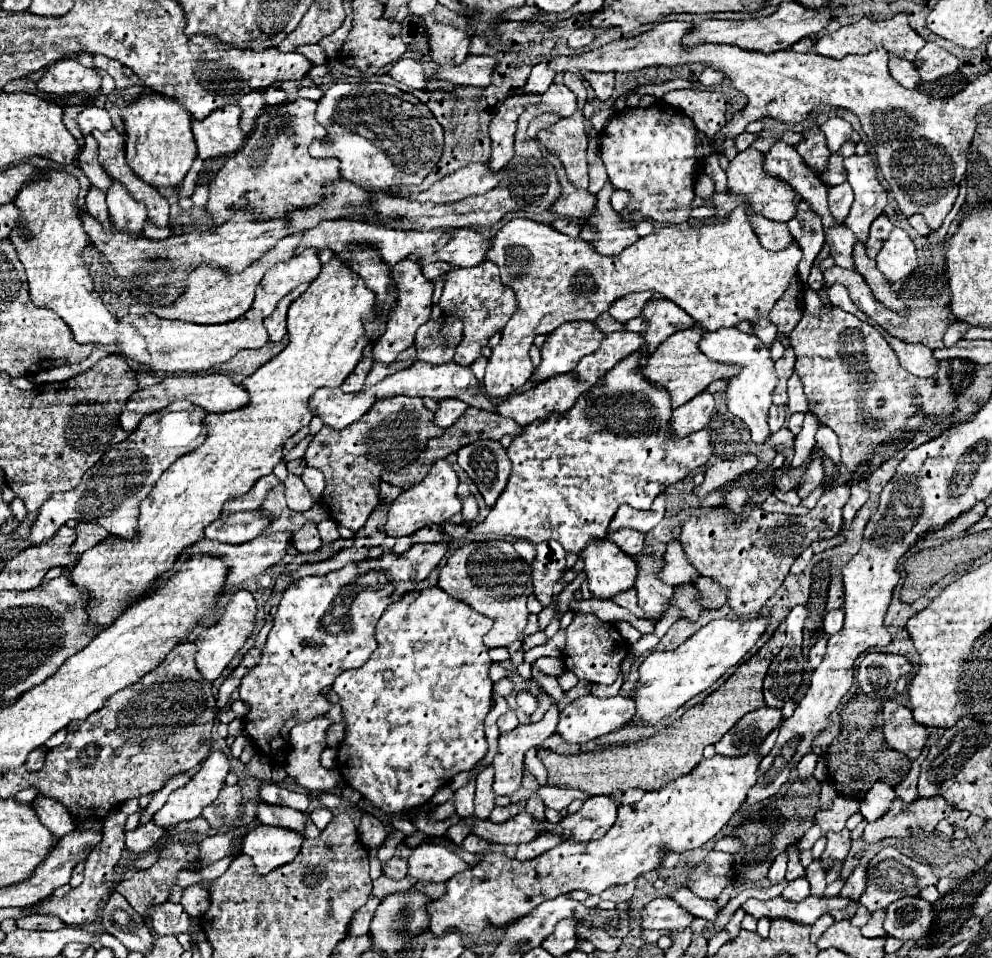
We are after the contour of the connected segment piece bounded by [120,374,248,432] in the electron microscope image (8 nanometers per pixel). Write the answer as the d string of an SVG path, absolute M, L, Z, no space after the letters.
M188 374L188 376L172 376L172 378L164 378L162 382L154 384L146 389L135 392L122 406L122 414L120 414L120 424L126 432L132 432L140 420L156 410L162 410L164 406L172 404L174 400L188 400L196 406L200 406L206 412L230 412L236 408L242 408L248 402L248 394L242 386L234 384L228 376L220 376L220 374Z

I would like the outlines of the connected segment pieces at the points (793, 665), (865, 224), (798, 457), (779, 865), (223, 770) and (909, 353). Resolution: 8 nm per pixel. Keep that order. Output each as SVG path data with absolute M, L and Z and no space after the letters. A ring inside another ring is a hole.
M794 606L786 618L786 640L778 656L774 656L764 678L764 702L770 708L782 708L802 682L802 624L808 616L806 606Z
M854 154L846 158L844 166L848 170L848 182L854 190L854 204L844 220L844 226L852 230L860 242L866 242L872 220L886 208L886 190L876 178L876 164L870 154Z
M806 416L804 418L804 424L802 424L802 430L800 430L800 434L796 436L796 444L794 444L794 460L792 460L792 468L796 466L802 466L806 460L804 458L808 458L810 454L812 454L812 448L814 448L814 444L816 444L816 440L814 440L814 434L816 434L816 428L820 426L820 422L818 422L818 418L812 418L812 416Z
M780 854L780 856L776 856L776 860L770 866L770 872L768 872L770 884L782 882L784 880L784 872L786 872L786 854Z
M210 752L210 756L204 760L202 768L182 788L174 790L170 794L168 802L154 814L154 818L152 818L154 824L156 826L162 826L162 828L168 828L168 826L174 826L178 822L198 818L200 812L202 812L202 808L208 806L208 804L212 804L216 800L220 788L224 786L224 778L228 774L228 768L230 768L230 764L228 764L228 758L226 758L224 752Z
M868 320L868 322L882 332L882 336L884 336L886 342L890 344L890 348L896 352L900 366L902 366L906 372L910 372L910 374L914 374L914 376L928 378L928 376L934 374L934 370L938 370L938 360L932 356L932 350L930 350L930 348L926 348L926 346L922 346L922 344L906 344L906 342L894 338L894 336L886 334L880 324L874 324L872 320Z

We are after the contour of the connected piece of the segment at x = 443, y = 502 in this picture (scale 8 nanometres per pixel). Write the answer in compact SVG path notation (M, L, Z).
M436 460L430 468L430 472L424 476L422 482L410 486L406 492L402 492L388 508L388 522L386 522L386 534L392 538L410 536L416 530L428 526L428 524L442 524L448 522L454 514L460 512L460 500L456 496L458 488L458 476L454 468L446 460Z

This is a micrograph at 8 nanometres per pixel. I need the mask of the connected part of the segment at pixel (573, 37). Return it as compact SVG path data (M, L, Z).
M576 28L576 30L568 36L568 46L570 46L570 48L584 48L584 46L588 46L592 40L594 40L594 36L592 36L590 30L586 30L586 28Z

